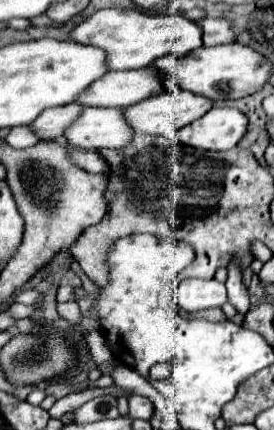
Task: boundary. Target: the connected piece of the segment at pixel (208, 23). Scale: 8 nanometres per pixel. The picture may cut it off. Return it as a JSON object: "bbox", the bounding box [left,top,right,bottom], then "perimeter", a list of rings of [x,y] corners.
{"bbox":[196,18,232,46],"perimeter":[[[204,18],[196,22],[202,30],[204,46],[218,46],[232,42],[232,28],[228,28],[228,20],[224,18]]]}

